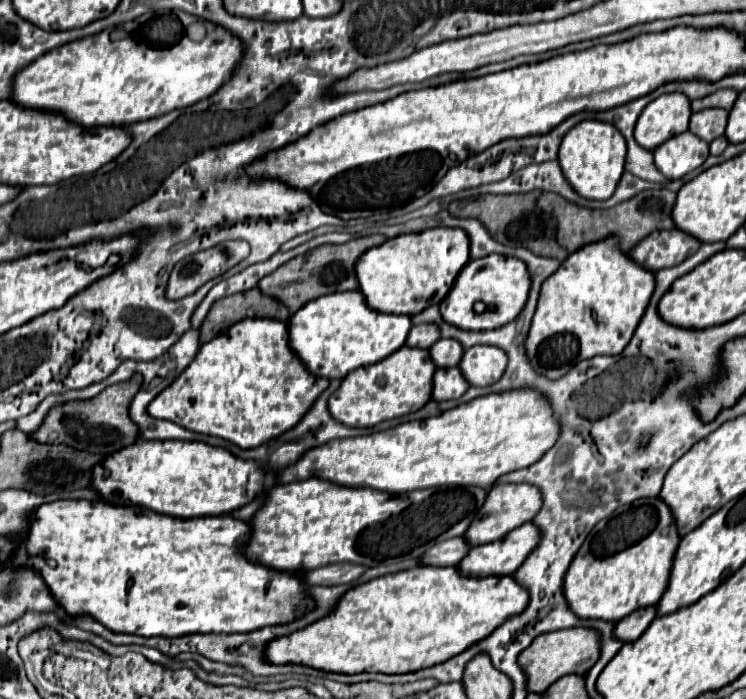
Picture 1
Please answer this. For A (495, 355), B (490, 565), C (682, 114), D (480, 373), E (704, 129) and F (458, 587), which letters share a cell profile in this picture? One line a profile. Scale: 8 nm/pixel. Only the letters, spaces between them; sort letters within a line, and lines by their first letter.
A D
B
C
E
F

